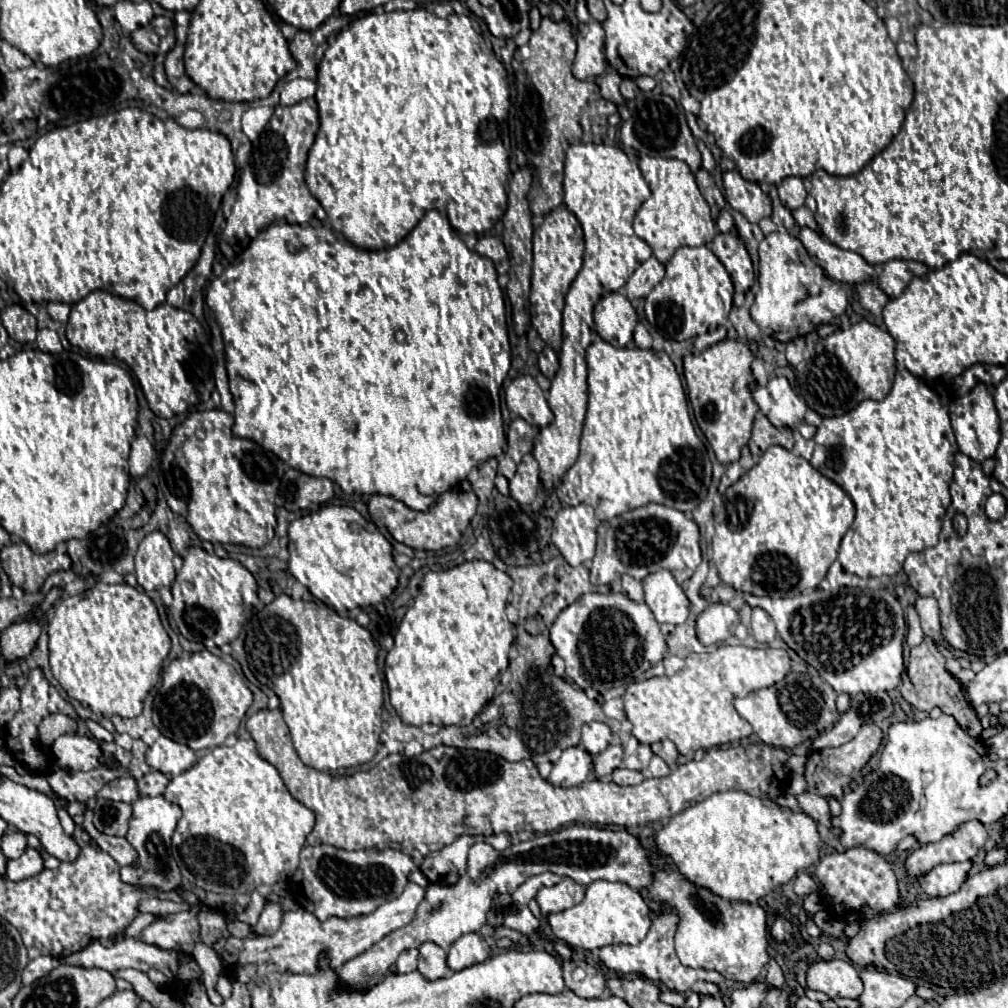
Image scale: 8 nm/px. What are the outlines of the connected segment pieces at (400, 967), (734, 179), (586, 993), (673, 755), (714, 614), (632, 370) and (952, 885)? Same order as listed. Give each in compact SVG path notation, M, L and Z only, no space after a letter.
M411 948L401 952L401 956L397 958L397 972L405 974L405 972L413 972L417 970L417 962L419 962L419 950Z
M725 172L723 186L731 208L741 212L751 224L759 224L763 218L771 216L771 198L759 188L759 184L741 178L737 172Z
M565 962L563 978L565 986L581 998L599 998L605 994L605 976L587 962Z
M671 740L655 742L655 744L651 744L651 750L653 750L653 754L657 754L659 758L663 758L663 760L667 762L667 766L669 766L669 768L673 768L673 766L675 766L679 752L677 752L677 748L675 748L675 744L673 744Z
M709 604L697 616L695 630L699 642L703 646L711 646L733 636L737 624L739 624L739 614L729 604Z
M599 338L587 348L587 368L589 408L580 439L579 458L556 488L562 505L591 504L599 520L611 520L649 502L691 512L707 496L711 484L711 462L705 444L695 432L681 378L669 356L663 350L641 350L635 346L613 348L609 342Z
M971 862L961 864L939 864L931 872L919 878L919 886L927 896L947 896L961 888Z

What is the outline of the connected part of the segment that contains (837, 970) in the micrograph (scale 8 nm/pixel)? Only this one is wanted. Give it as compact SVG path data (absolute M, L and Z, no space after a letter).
M821 960L811 964L807 970L807 986L831 998L859 998L863 992L857 968L845 960Z

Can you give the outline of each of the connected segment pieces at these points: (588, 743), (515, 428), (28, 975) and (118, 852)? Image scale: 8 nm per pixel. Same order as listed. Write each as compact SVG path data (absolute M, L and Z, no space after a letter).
M589 722L581 728L581 742L589 754L603 752L611 742L611 728L605 722Z
M517 418L509 424L507 430L507 440L509 440L509 454L513 456L515 462L521 460L521 456L529 454L533 450L533 436L537 428L529 426L523 418Z
M39 956L39 958L31 960L27 964L27 968L23 970L23 984L31 984L31 982L43 978L45 974L49 974L59 964L61 964L59 958L53 958L53 956Z
M95 798L87 802L87 810L85 810L85 822L83 828L89 832L89 836L99 844L99 848L107 854L113 856L113 860L119 866L135 866L139 862L139 854L135 852L135 848L127 842L127 838L117 838L117 836L105 836L101 832L95 830L91 818L93 818L93 808L95 808Z

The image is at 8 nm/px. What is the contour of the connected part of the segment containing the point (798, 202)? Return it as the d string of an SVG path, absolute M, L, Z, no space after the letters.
M787 176L781 184L779 184L779 198L781 198L781 204L789 210L795 210L799 206L803 206L805 202L805 186L803 186L803 180L801 178L795 178L795 176Z

